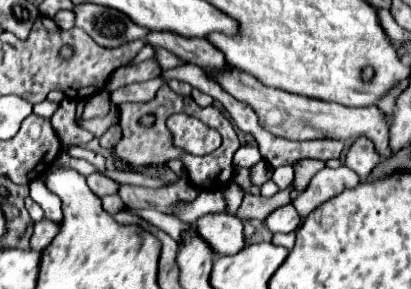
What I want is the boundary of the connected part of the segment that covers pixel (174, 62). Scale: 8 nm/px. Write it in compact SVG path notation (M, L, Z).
M154 48L154 52L156 52L156 60L158 60L158 64L162 66L162 70L168 70L168 68L176 68L176 66L186 64L186 62L180 60L178 56L172 56L172 52L168 52L168 50Z

